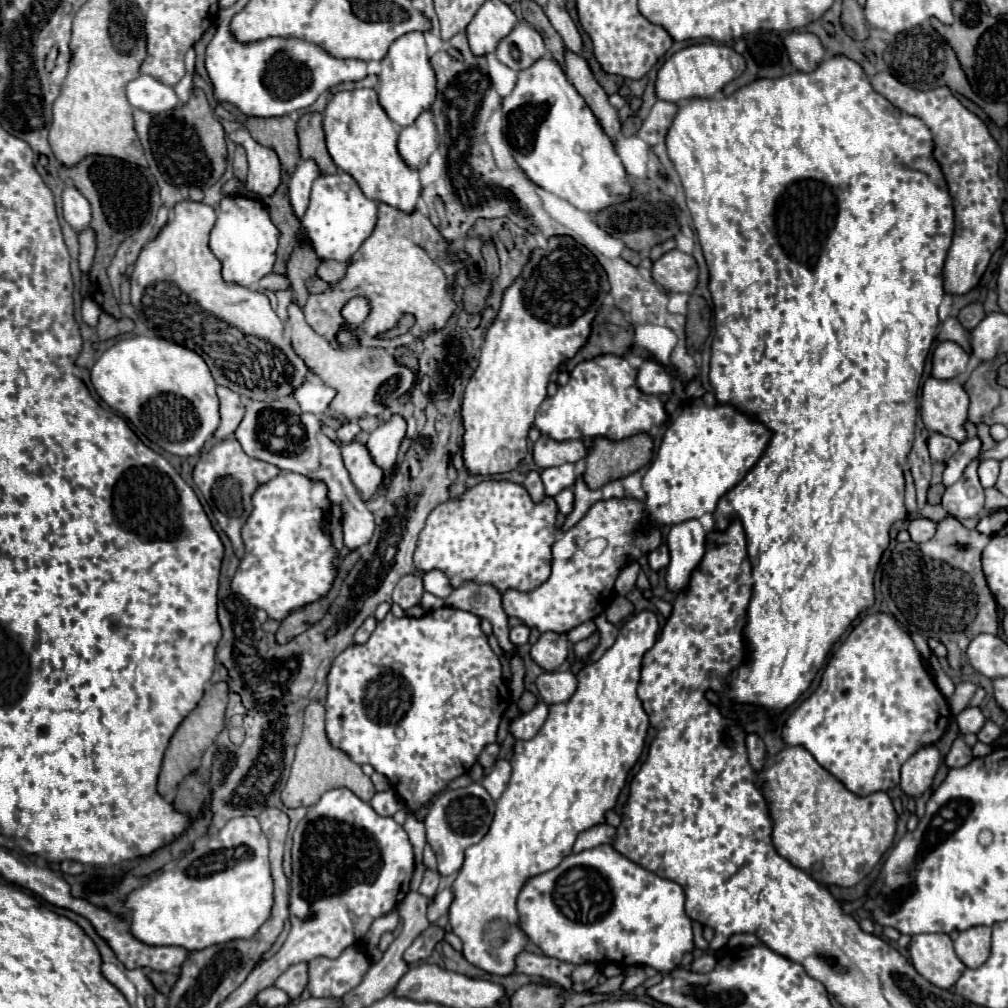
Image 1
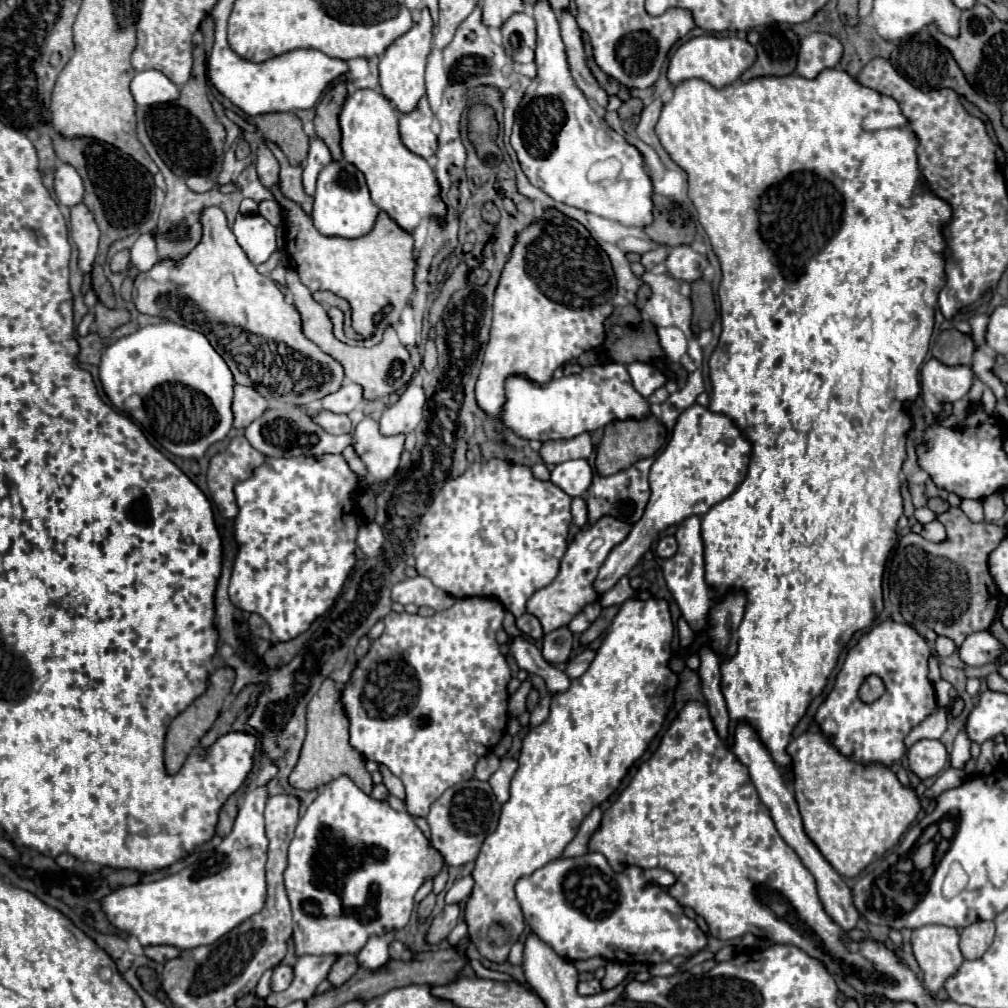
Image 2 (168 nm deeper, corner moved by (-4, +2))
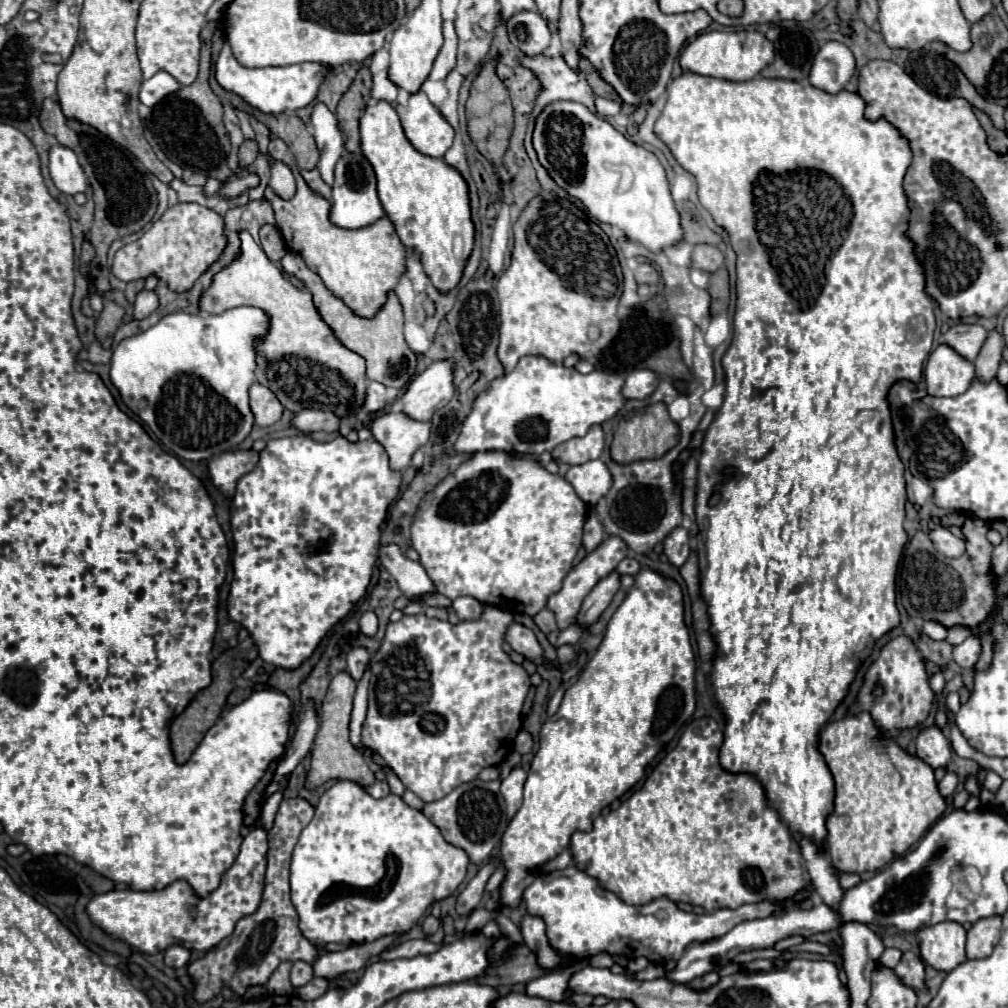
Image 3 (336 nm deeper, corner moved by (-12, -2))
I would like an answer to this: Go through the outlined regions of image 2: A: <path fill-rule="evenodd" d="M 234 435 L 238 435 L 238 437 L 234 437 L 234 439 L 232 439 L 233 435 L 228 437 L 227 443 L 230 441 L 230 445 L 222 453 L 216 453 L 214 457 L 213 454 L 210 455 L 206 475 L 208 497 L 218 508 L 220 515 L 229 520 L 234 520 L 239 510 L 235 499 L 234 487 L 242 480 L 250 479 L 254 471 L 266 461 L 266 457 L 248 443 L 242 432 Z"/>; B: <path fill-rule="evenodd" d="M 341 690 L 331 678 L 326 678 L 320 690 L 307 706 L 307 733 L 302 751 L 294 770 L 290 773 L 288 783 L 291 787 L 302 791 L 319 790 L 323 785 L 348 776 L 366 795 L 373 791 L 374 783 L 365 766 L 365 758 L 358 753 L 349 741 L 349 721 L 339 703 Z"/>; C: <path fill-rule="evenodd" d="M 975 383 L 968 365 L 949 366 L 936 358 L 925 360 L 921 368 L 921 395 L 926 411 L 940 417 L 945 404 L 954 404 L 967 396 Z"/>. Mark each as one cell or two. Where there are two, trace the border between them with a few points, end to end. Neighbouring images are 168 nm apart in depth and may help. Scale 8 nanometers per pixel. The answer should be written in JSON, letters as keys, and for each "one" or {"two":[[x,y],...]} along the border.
{"A":"one","B":"one","C":"one"}

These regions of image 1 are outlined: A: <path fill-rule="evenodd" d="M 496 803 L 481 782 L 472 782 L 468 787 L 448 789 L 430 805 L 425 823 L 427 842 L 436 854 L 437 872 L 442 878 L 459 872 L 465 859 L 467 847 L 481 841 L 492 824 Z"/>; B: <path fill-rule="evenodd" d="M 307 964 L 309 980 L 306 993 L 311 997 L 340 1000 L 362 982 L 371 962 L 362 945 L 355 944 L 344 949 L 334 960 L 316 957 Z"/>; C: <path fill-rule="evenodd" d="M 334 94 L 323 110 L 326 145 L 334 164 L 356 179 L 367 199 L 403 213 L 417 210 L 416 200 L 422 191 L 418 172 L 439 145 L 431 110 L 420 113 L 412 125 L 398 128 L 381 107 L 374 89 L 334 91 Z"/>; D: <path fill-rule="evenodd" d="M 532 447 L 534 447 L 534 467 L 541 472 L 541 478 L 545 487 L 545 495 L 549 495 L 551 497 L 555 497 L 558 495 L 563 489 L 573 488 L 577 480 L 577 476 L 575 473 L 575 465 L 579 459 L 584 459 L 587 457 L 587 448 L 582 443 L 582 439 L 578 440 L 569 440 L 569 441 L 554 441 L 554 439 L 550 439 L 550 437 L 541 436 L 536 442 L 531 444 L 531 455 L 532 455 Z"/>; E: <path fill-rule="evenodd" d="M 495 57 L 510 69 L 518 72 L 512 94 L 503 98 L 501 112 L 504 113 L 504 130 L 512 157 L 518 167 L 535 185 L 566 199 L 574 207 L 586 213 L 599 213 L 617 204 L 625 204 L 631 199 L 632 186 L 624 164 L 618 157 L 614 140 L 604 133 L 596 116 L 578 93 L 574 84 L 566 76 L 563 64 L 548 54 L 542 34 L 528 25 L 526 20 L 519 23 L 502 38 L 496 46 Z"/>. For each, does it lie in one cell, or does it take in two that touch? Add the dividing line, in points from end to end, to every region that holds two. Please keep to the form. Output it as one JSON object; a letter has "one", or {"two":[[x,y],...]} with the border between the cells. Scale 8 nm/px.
{"A":"one","B":"one","C":{"two":[[399,128],[396,148],[401,158],[409,166],[418,170]]},"D":{"two":[[573,464],[565,462],[540,471]]},"E":{"two":[[547,53],[536,58],[526,68],[522,68],[518,72]]}}

